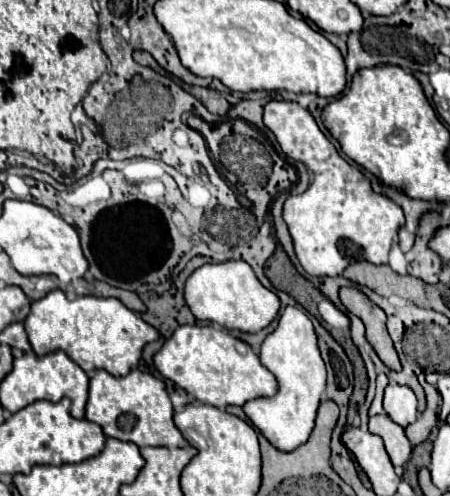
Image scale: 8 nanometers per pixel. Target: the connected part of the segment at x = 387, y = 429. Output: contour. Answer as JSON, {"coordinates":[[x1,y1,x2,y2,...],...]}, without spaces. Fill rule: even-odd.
{"coordinates":[[382,413,376,417,370,417,370,433,382,437,386,451,392,459,392,465,396,467,398,473,402,473,404,463,410,459,410,453,412,453,412,445,404,435,404,429,396,425,386,413]]}

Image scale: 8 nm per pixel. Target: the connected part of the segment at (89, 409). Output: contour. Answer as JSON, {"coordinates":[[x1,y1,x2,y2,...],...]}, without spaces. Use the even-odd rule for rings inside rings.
{"coordinates":[[100,369,90,379,90,397,86,403,86,419,102,427,106,437,136,443,138,447,184,447,188,441,174,425,174,409,166,391,166,383,150,373,132,369,124,377,114,377]]}

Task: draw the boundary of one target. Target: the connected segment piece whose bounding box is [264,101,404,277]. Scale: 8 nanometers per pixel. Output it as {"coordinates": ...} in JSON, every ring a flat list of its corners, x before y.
{"coordinates":[[270,101,264,107,264,125,276,135,282,151,302,161,312,173,310,187,300,195,288,197,284,203,284,221,304,271,314,277,336,277,356,261,388,263,392,241,404,225,402,209,388,197,374,193,360,169,340,157,308,109,292,101]]}

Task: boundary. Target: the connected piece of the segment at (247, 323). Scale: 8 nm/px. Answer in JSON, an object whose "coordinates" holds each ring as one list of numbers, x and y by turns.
{"coordinates":[[246,261,202,265,188,277,184,299,196,319,212,321,224,329,238,329,246,333,258,333,260,329,268,327,280,309,280,299,256,279,252,267]]}

